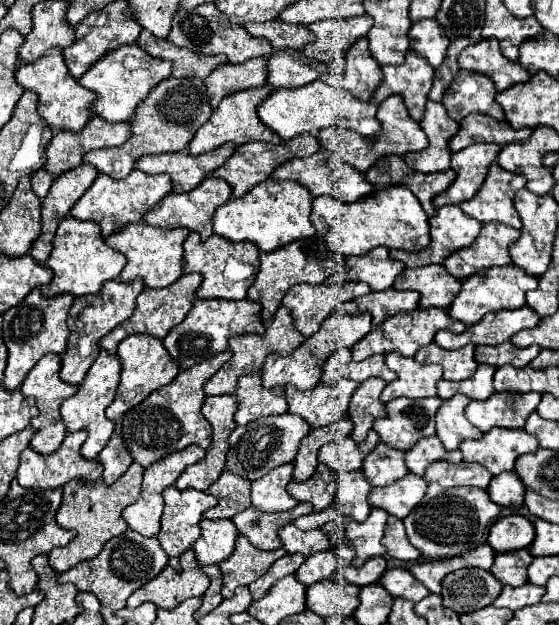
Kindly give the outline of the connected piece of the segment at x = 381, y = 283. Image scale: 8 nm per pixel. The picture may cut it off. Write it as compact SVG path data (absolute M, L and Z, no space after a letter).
M376 247L360 257L346 257L346 279L364 281L372 291L390 289L402 271L404 263L390 259L388 249L384 247Z

